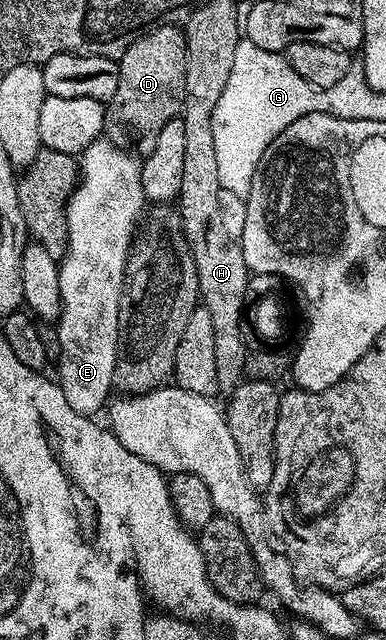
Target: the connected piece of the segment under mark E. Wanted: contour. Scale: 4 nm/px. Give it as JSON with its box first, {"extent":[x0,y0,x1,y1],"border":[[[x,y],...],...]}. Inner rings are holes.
{"extent":[55,137,147,416],"border":[[[105,137],[97,139],[81,152],[77,186],[65,204],[65,250],[59,259],[61,314],[55,323],[62,345],[59,382],[63,397],[67,397],[67,405],[71,405],[71,409],[80,415],[96,416],[96,411],[106,406],[110,398],[109,391],[114,390],[113,374],[119,341],[119,297],[121,287],[125,284],[125,266],[135,240],[135,228],[146,207],[147,200],[141,184],[141,163],[136,154]]]}

